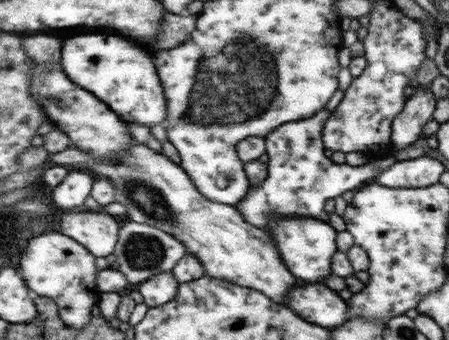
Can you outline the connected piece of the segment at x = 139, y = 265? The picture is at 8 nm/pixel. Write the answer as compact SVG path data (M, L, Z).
M127 221L121 228L120 242L117 243L113 254L119 266L117 270L122 271L132 284L140 285L159 273L173 271L181 258L188 254L188 249L174 235L161 231L158 227Z

